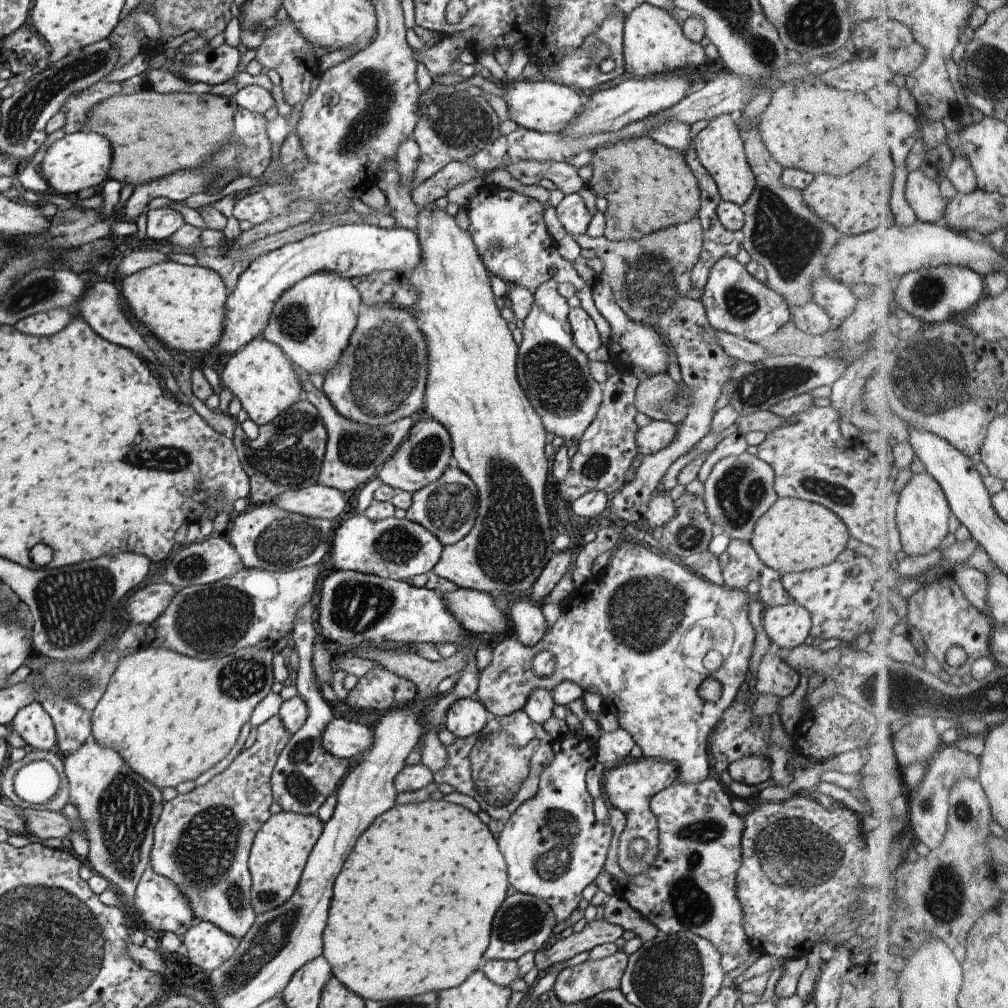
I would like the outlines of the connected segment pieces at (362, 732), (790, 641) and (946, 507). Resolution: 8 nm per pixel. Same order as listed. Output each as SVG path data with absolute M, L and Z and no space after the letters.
M336 715L324 729L322 748L335 757L346 759L362 754L373 741L372 727L356 717Z
M794 600L765 608L762 618L768 638L785 649L804 643L806 636L811 634L810 613Z
M928 471L909 475L900 487L893 518L898 538L904 544L904 554L915 556L928 554L934 548L940 549L950 534L950 522L954 514L944 485L934 475Z

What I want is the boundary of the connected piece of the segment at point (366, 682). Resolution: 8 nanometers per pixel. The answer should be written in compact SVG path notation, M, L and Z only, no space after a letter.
M374 662L374 664L372 670L361 676L357 680L357 686L348 693L347 699L343 701L346 707L350 710L364 710L383 714L388 709L408 705L416 698L417 688L411 680L388 671L378 662Z

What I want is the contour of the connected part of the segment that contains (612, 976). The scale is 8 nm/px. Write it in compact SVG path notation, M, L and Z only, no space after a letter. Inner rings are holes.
M620 950L610 956L566 967L558 974L554 994L562 1003L572 1004L588 1000L599 992L619 989L629 956Z

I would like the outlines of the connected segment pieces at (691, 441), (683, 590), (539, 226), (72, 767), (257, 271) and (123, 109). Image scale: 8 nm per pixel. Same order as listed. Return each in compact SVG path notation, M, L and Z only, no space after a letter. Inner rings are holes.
M699 215L684 223L657 230L638 240L610 241L604 235L593 237L586 233L573 235L567 232L567 235L575 240L581 248L596 250L596 256L605 264L599 280L611 284L615 294L614 300L631 319L642 321L653 329L656 324L668 334L668 340L676 350L683 381L691 388L691 407L688 409L687 417L678 426L677 435L673 442L653 455L646 455L640 463L636 464L637 471L633 480L624 484L615 495L611 496L610 518L612 522L620 520L627 527L632 527L645 517L650 501L659 490L660 480L668 467L680 456L687 454L692 446L710 432L711 420L715 413L714 404L720 398L724 382L731 375L735 360L729 357L717 343L715 328L708 322L706 307L701 299L686 298L686 293L692 288L692 269L698 262L703 249L703 228Z
M630 539L619 541L618 547L610 558L609 563L604 568L604 574L592 576L589 581L586 581L580 588L575 588L570 596L570 602L566 608L566 612L562 612L552 627L552 630L542 637L540 642L537 642L531 647L524 646L513 633L509 633L506 639L502 640L493 649L492 660L488 667L480 672L479 685L477 694L479 701L486 707L486 710L491 716L501 717L512 714L517 710L523 709L527 698L531 692L537 688L545 688L552 692L555 686L562 681L572 681L579 684L583 690L592 687L595 691L600 691L603 696L602 711L606 713L614 713L617 715L617 721L620 728L628 731L635 744L640 746L642 756L654 757L657 759L667 760L674 764L680 770L680 777L685 782L693 782L694 784L706 780L713 774L712 764L709 754L709 734L714 730L716 723L720 720L722 713L732 704L738 690L745 686L749 681L748 662L754 650L755 631L748 619L748 604L751 602L745 590L730 589L728 586L720 586L711 583L708 580L702 580L696 574L688 572L681 563L676 564L670 558L664 558L661 554L656 554L645 546L645 543L634 542ZM542 650L552 651L555 668L551 676L540 677L536 675L532 666L533 658ZM706 678L714 678L722 683L722 696L716 702L706 702L698 696L700 684Z
M485 184L480 188L478 194L466 205L466 211L470 225L466 230L470 233L477 251L480 253L484 266L489 270L490 275L496 275L510 285L520 285L530 289L533 293L543 282L553 280L558 284L570 283L575 286L575 295L580 299L582 307L596 323L596 328L600 333L601 344L607 346L611 335L611 326L608 320L596 308L593 301L592 289L590 285L578 275L576 269L569 260L564 259L557 252L557 243L549 235L545 222L543 221L544 208L540 201L528 197L511 189L503 189L492 184Z
M92 739L63 758L63 763L63 779L69 783L69 802L77 808L89 842L85 864L124 893L131 904L127 911L136 915L140 926L147 930L133 908L133 896L151 862L153 830L162 812L162 792L134 772L115 750Z
M366 222L337 225L260 255L247 266L239 276L235 289L227 296L221 335L215 351L234 354L256 339L269 323L275 302L292 285L311 274L331 269L350 280L378 270L394 270L403 276L420 261L421 246L414 231L404 227L388 230Z
M149 87L132 94L117 94L102 99L86 113L80 131L99 134L110 143L112 158L107 178L118 180L122 184L132 184L136 188L178 171L201 168L218 149L223 149L223 146L231 141L234 115L238 107L234 95L225 97L210 93L162 94Z

